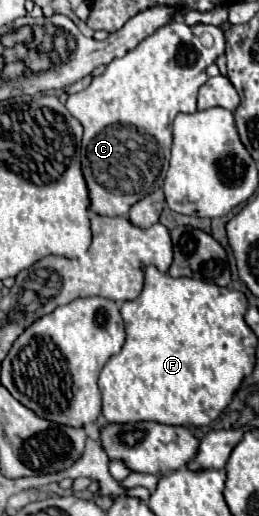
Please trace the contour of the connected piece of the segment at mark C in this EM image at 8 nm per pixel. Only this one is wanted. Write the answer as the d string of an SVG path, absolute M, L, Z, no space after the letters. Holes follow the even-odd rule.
M174 20L162 26L162 30L156 30L150 38L142 40L122 58L112 60L102 76L92 78L88 88L68 96L68 112L84 126L82 172L90 190L92 212L104 216L126 216L130 206L138 202L138 198L144 198L156 188L162 188L170 160L172 122L180 112L196 112L198 88L208 80L206 68L224 52L224 44L224 32L218 26L186 26L182 20ZM146 134L152 136L156 142L146 142Z

